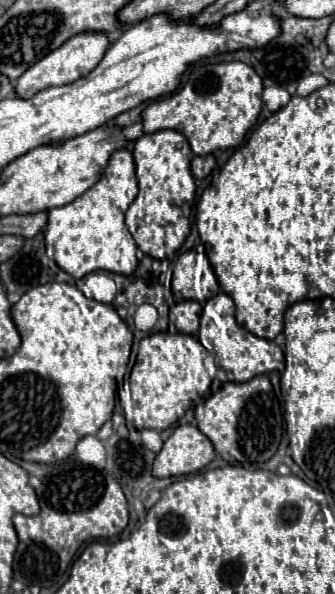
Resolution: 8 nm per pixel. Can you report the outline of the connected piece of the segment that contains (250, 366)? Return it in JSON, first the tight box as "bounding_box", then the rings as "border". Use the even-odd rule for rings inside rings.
{"bounding_box":[198,294,285,382],"border":[[[217,294],[205,302],[202,312],[198,340],[204,348],[215,355],[217,366],[227,372],[227,378],[231,382],[247,382],[259,374],[271,372],[271,370],[283,370],[285,368],[285,358],[283,350],[265,338],[257,338],[255,334],[243,330],[235,322],[235,304],[227,294]]]}

